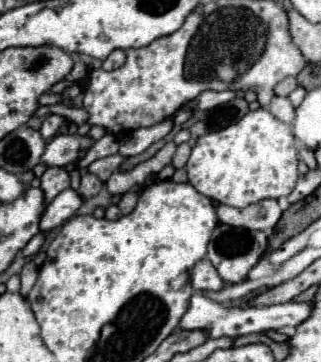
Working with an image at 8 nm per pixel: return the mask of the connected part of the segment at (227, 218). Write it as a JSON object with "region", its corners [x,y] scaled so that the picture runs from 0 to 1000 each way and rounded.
{"region":[[[816,552],[766,575],[685,564],[673,575],[673,591],[692,619],[729,624],[729,630],[766,630],[766,635],[822,635],[822,641],[847,641],[847,630],[879,602],[879,580],[860,552]]]}

